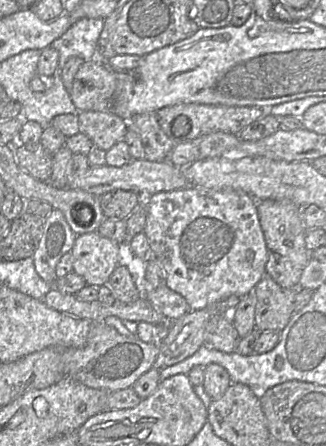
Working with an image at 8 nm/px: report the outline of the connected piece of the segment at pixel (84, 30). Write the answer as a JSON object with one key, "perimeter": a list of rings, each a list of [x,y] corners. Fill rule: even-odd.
{"perimeter":[[[82,18],[50,45],[59,53],[58,69],[62,70],[72,56],[84,61],[95,60],[98,40],[104,27],[101,18]]]}

